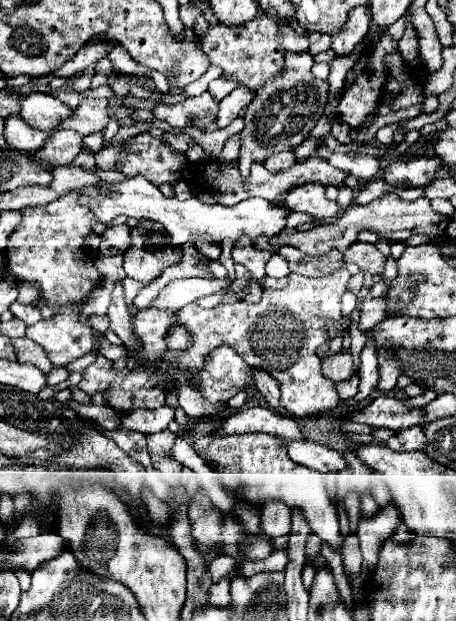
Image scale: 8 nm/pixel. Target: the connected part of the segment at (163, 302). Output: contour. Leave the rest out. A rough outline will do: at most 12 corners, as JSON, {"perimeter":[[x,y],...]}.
{"perimeter":[[226,278],[170,282],[154,308],[180,310],[202,296],[228,290]]}

